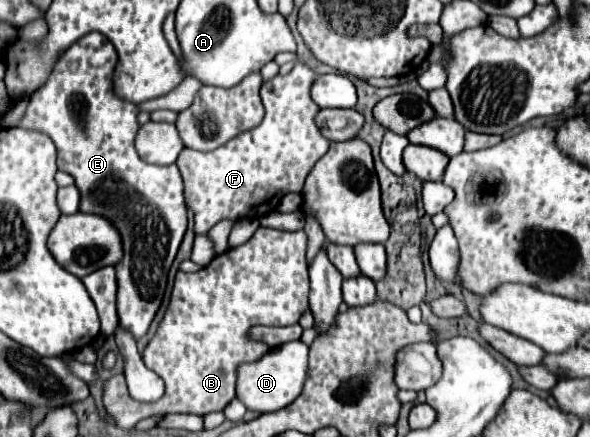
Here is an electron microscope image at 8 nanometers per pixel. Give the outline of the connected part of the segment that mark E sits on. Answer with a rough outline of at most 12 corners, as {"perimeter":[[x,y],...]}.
{"perimeter":[[92,32],[18,126],[48,134],[80,212],[120,230],[120,328],[142,338],[186,232],[178,166]]}

